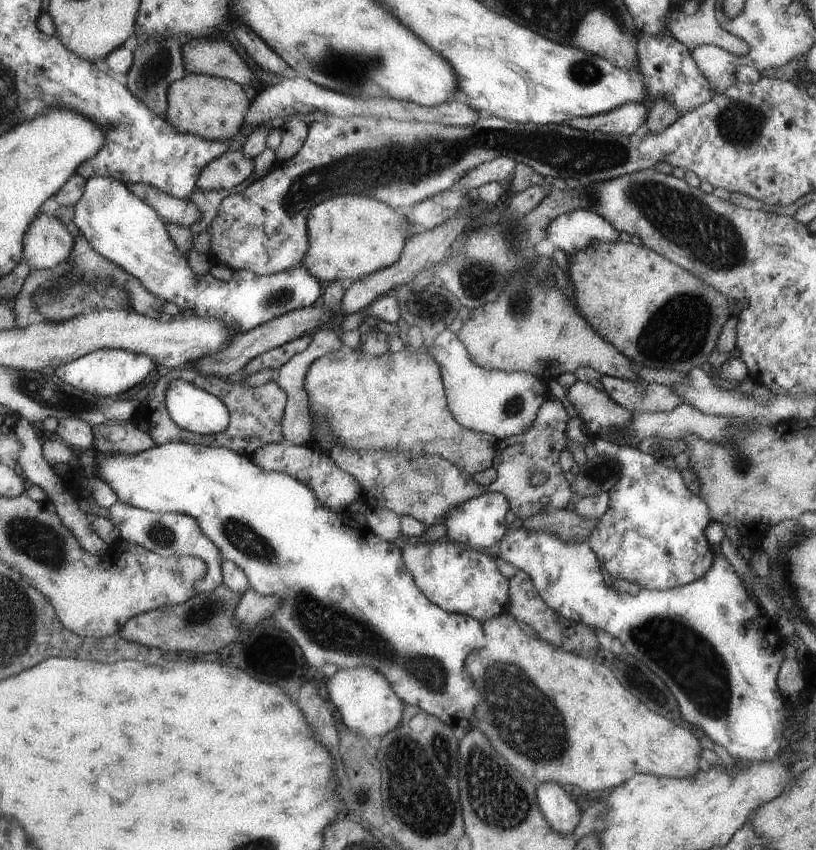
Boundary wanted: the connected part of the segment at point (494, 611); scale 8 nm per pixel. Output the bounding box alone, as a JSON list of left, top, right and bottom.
[401,539,511,623]

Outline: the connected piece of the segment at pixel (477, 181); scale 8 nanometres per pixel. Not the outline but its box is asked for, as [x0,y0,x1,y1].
[453,157,517,193]

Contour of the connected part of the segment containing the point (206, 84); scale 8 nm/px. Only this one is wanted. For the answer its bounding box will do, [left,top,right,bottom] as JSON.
[162,73,251,142]

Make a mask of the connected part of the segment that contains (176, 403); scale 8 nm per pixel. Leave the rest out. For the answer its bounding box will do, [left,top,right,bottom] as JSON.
[166,380,229,434]

